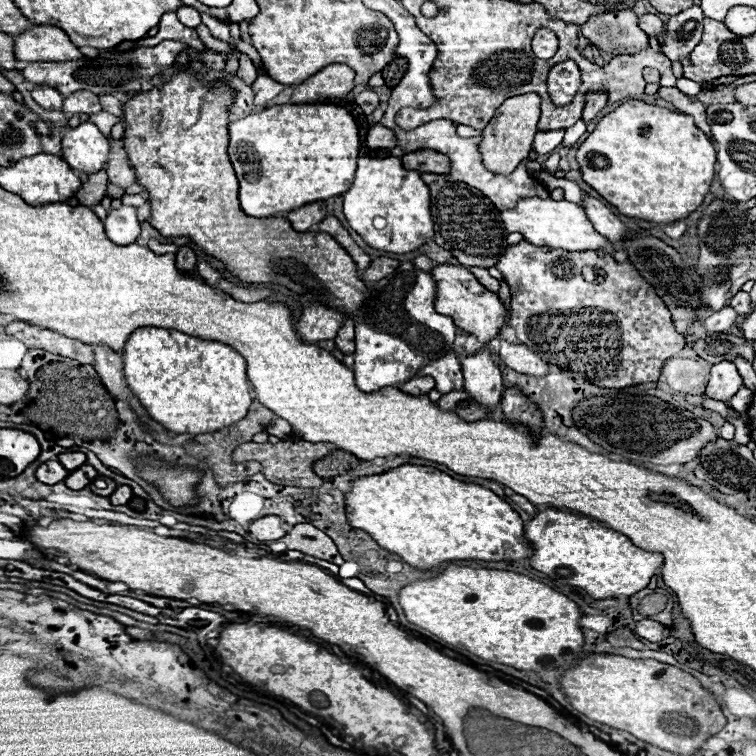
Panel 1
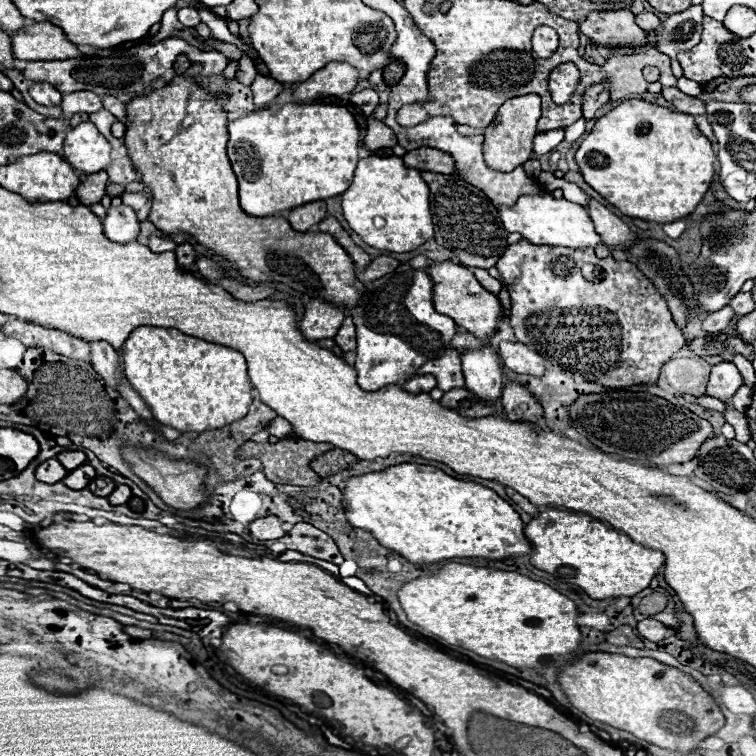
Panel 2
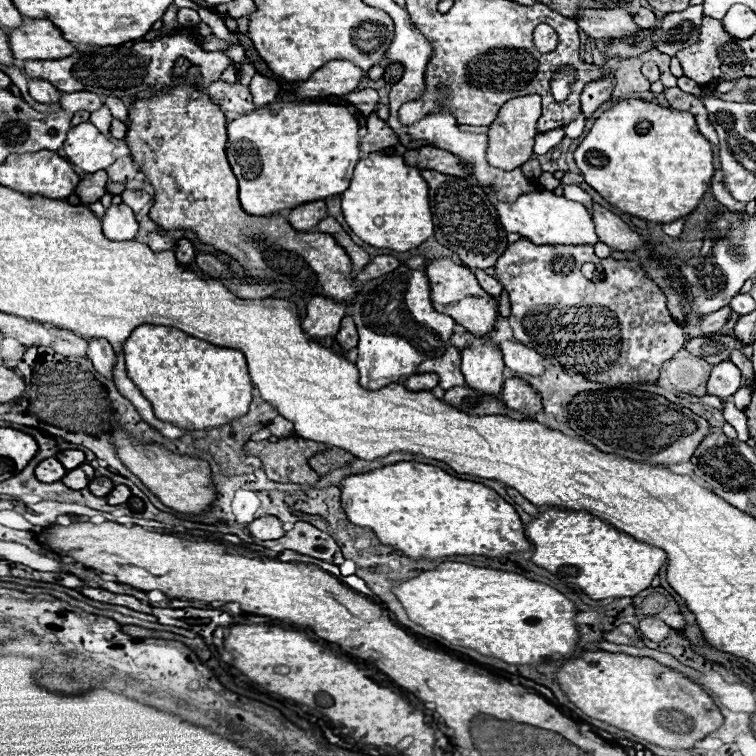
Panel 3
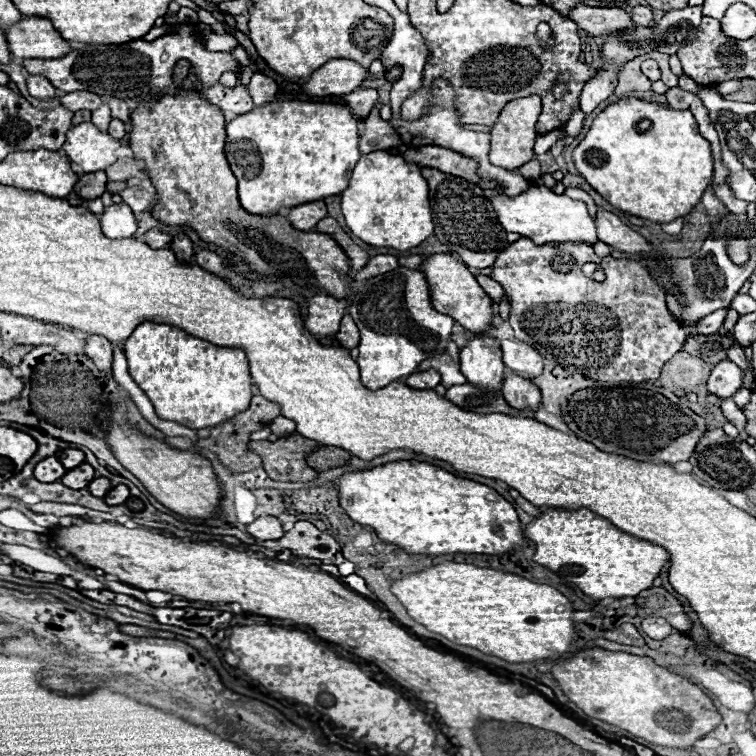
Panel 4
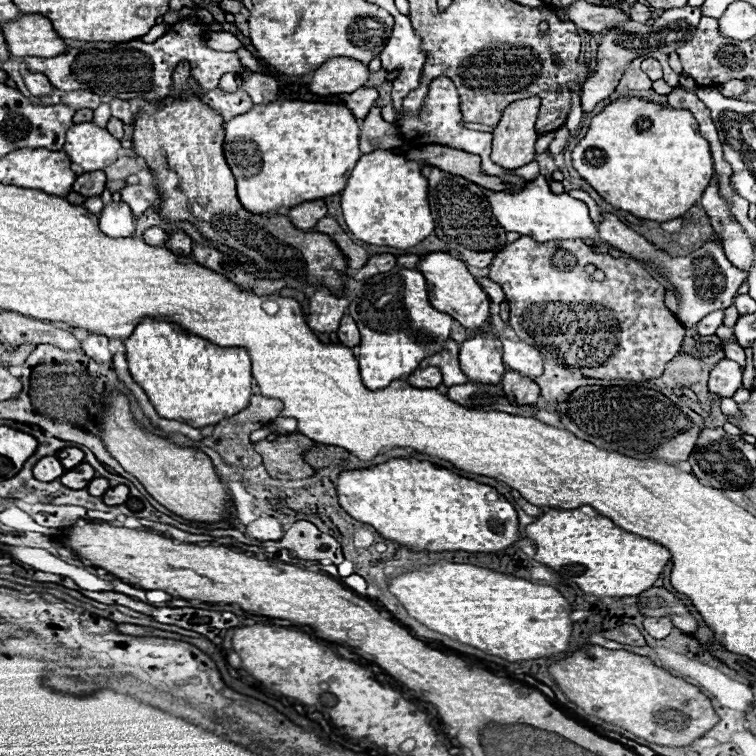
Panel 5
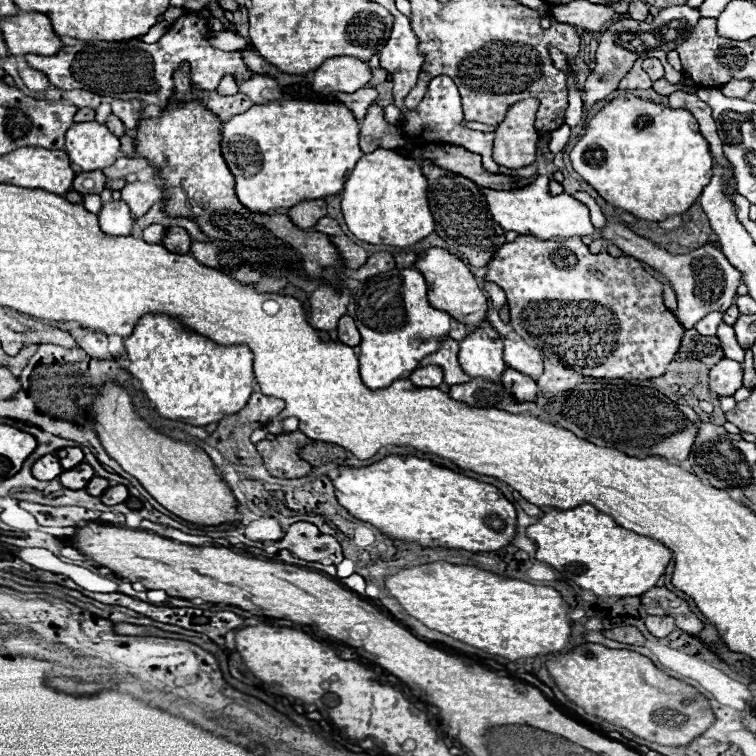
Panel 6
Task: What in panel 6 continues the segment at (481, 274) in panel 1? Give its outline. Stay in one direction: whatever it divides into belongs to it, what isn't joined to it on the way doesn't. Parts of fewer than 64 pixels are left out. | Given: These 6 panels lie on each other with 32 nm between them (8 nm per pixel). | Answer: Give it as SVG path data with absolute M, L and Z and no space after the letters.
M484 282L484 284L486 284L486 292L488 292L488 298L490 298L492 306L494 306L496 310L500 310L500 308L506 304L506 294L504 294L504 290L502 290L500 286L492 284L492 282Z

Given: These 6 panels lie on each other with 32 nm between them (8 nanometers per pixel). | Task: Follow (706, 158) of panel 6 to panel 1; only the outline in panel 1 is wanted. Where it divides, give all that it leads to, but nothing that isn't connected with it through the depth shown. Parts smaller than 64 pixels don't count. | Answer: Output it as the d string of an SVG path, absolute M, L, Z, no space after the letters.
M628 100L600 118L594 132L590 132L590 136L580 144L576 160L580 164L584 182L588 182L624 216L658 224L670 224L692 214L702 204L716 174L714 146L708 136L696 128L694 118L688 114L672 112L668 108L646 104L642 100Z

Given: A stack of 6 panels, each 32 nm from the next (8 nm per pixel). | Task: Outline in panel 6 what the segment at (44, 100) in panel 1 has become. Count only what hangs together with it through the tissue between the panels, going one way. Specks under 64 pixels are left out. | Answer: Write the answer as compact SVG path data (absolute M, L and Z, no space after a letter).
M22 66L22 68L20 68L20 78L22 78L24 84L26 84L30 90L34 90L34 92L38 92L38 90L48 90L48 88L50 88L48 78L46 78L40 70L34 70L34 68L30 68L30 66Z

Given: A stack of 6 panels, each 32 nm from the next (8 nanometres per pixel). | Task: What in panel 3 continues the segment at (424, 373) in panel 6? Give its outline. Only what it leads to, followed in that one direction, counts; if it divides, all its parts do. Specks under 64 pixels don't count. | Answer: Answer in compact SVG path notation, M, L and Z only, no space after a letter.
M428 372L428 374L412 374L412 378L408 378L404 382L404 386L408 390L432 390L434 386L438 386L438 376L434 372Z

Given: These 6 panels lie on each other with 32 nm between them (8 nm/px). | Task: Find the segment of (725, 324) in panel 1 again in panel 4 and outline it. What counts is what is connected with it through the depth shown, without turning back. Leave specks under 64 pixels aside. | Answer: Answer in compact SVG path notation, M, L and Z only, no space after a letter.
M724 308L724 310L716 310L716 312L708 314L708 316L704 316L704 318L698 322L700 334L704 334L704 336L716 334L716 332L722 328L724 318L726 318L726 308Z

